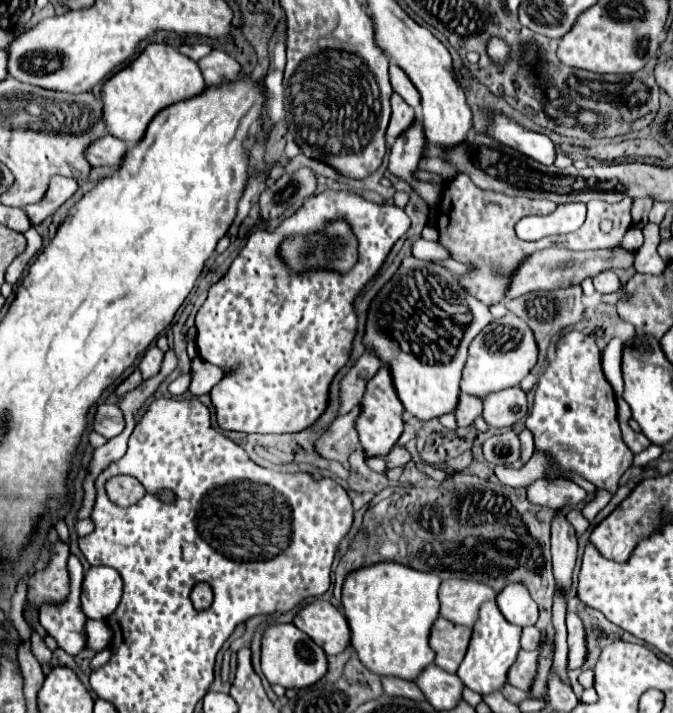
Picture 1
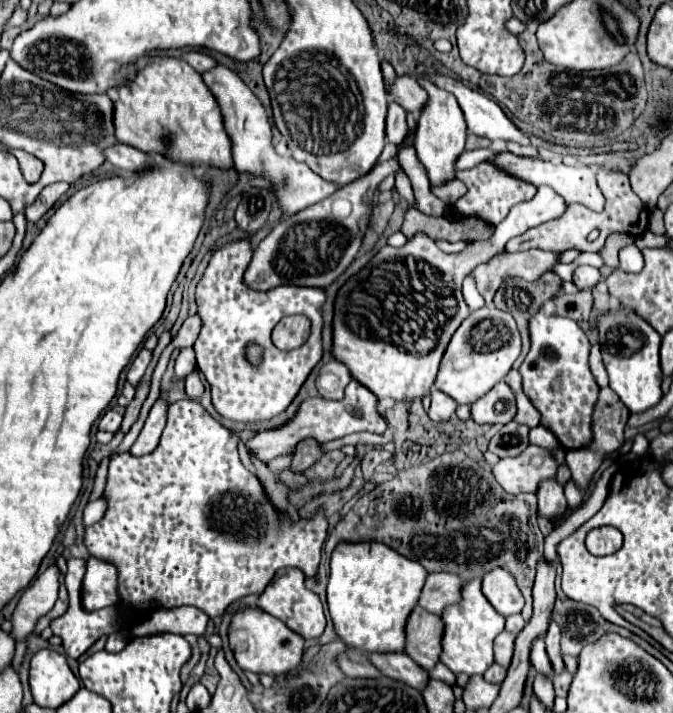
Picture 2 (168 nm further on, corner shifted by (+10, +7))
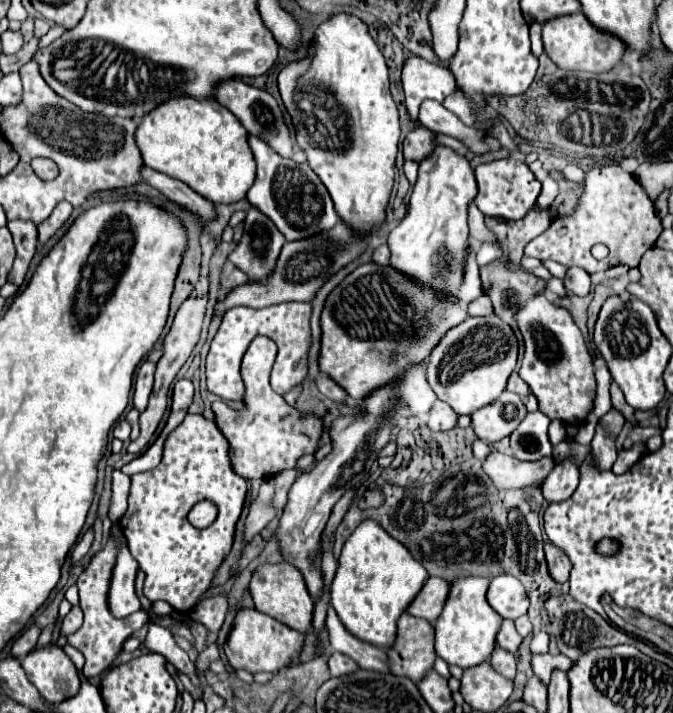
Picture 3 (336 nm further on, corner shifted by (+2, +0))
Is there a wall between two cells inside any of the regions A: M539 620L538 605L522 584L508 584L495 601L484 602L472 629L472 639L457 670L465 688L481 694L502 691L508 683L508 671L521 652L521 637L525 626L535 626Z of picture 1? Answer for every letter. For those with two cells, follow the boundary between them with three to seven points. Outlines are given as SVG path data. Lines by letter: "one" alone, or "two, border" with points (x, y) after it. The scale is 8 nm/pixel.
A: two, border (495, 601), (499, 611), (511, 623), (519, 625), (522, 629)

